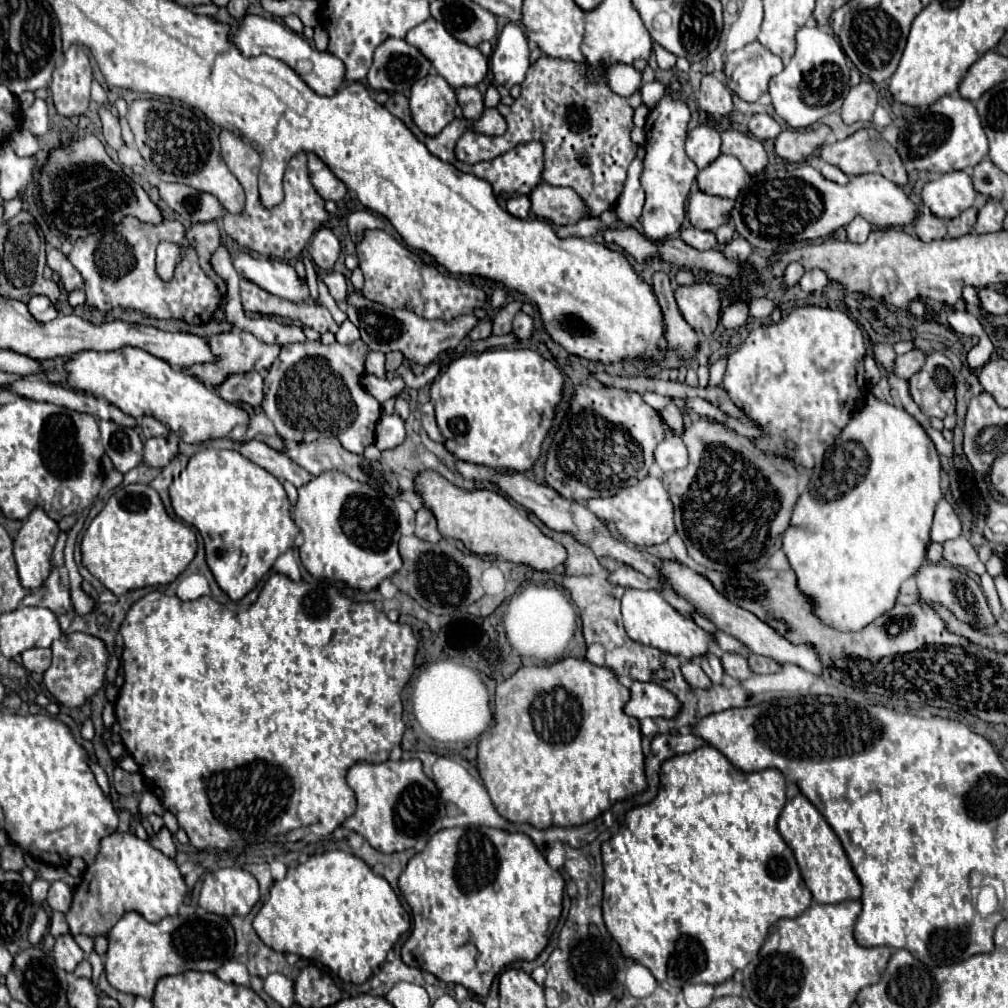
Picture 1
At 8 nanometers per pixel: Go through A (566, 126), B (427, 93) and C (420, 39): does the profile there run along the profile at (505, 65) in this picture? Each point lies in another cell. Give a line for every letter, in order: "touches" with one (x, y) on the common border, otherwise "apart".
A: touches (525, 75)
B: apart
C: touches (489, 67)

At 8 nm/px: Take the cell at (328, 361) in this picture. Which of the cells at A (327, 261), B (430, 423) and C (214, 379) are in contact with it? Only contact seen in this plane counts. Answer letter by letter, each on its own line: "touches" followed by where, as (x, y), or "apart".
A: apart
B: apart
C: touches (274, 360)

